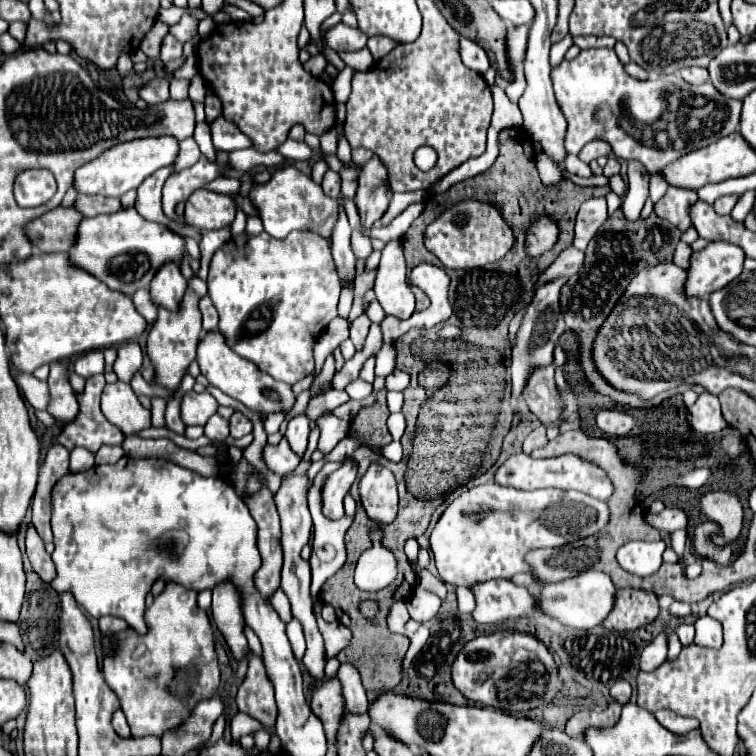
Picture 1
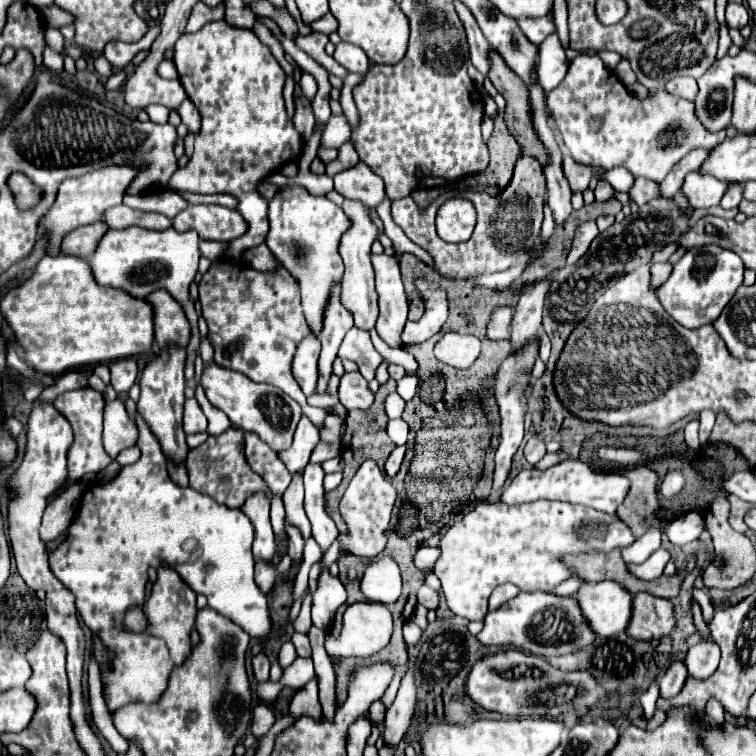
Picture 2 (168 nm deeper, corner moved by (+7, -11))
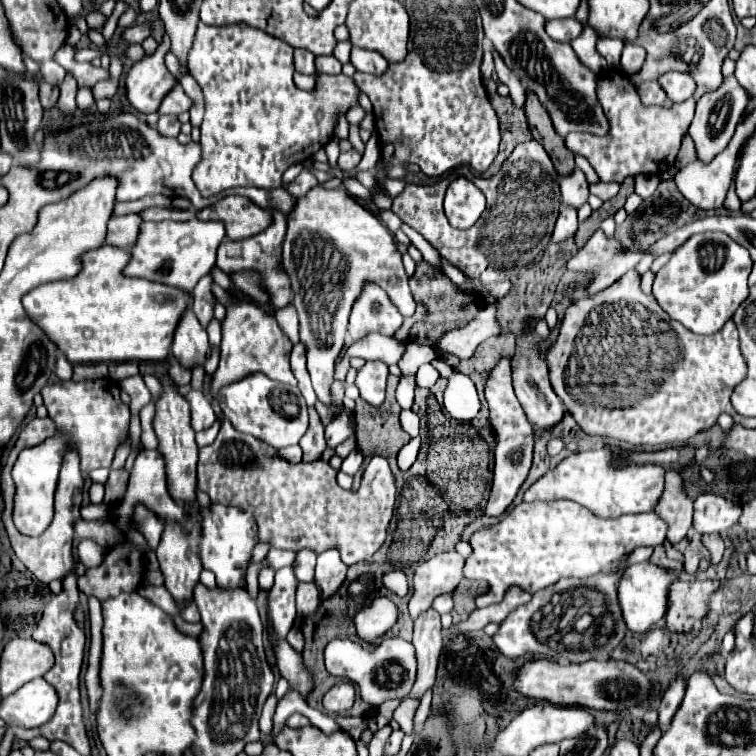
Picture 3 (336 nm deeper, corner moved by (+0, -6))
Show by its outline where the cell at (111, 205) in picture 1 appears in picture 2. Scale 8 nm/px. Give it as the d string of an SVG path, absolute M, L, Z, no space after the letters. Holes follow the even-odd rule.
M124 204L110 208L102 222L106 222L110 228L128 228L128 226L142 226L142 228L152 228L152 230L166 230L172 226L172 220L162 216L162 214L150 214L150 212L140 212L132 210Z

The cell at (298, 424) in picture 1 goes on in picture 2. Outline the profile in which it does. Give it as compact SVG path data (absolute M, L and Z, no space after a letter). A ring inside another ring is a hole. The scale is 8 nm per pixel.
M336 284L332 288L332 296L330 296L330 304L326 308L324 314L324 328L320 334L320 342L322 342L322 352L320 352L320 360L318 360L318 394L326 394L326 384L328 378L332 374L332 364L338 352L338 346L344 338L344 334L352 328L352 314L340 304L340 284Z

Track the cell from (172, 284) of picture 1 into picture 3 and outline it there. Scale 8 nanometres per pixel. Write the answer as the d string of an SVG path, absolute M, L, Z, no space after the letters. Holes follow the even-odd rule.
M191 307L185 309L183 317L175 327L171 353L183 367L193 367L197 363L203 363L205 355L209 353L207 331L201 327Z

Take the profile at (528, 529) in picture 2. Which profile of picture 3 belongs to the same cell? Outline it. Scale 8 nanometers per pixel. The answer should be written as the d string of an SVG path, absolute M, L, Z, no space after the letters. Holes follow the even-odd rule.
M567 499L519 503L499 523L481 527L471 535L469 545L473 547L473 553L465 561L463 577L485 579L489 583L489 591L481 595L477 603L477 607L487 607L499 603L505 589L513 583L535 593L561 577L591 577L635 547L663 545L665 527L667 525L663 525L655 513L601 519L587 507Z

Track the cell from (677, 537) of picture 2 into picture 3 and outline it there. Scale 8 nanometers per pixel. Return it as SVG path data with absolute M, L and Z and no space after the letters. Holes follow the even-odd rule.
M703 493L695 499L693 529L697 533L721 533L731 529L741 515L741 507L723 497Z

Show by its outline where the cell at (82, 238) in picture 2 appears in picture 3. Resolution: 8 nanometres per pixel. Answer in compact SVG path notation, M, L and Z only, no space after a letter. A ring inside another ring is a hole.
M115 215L115 217L111 217L105 243L127 251L131 247L131 243L135 243L139 223L141 223L139 215Z

